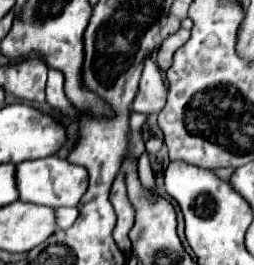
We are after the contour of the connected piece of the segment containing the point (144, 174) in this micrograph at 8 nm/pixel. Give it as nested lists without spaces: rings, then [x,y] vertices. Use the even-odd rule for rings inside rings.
[[[143,153],[143,155],[139,157],[139,179],[143,181],[143,185],[147,185],[147,189],[155,185],[155,177],[153,177],[149,153]]]

